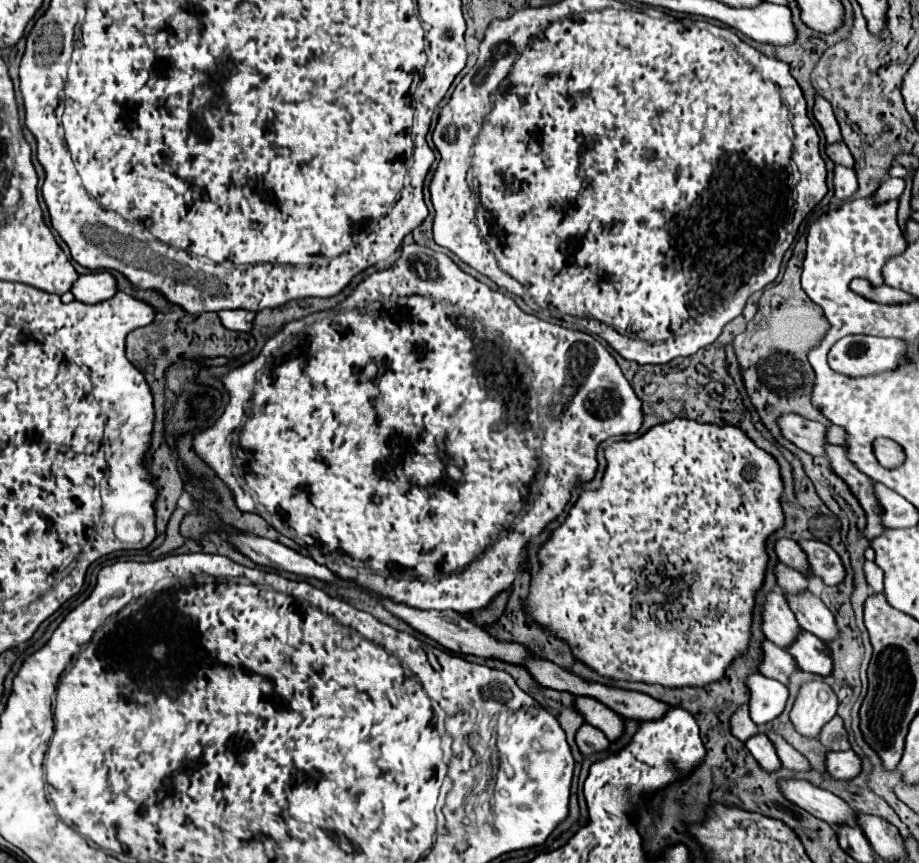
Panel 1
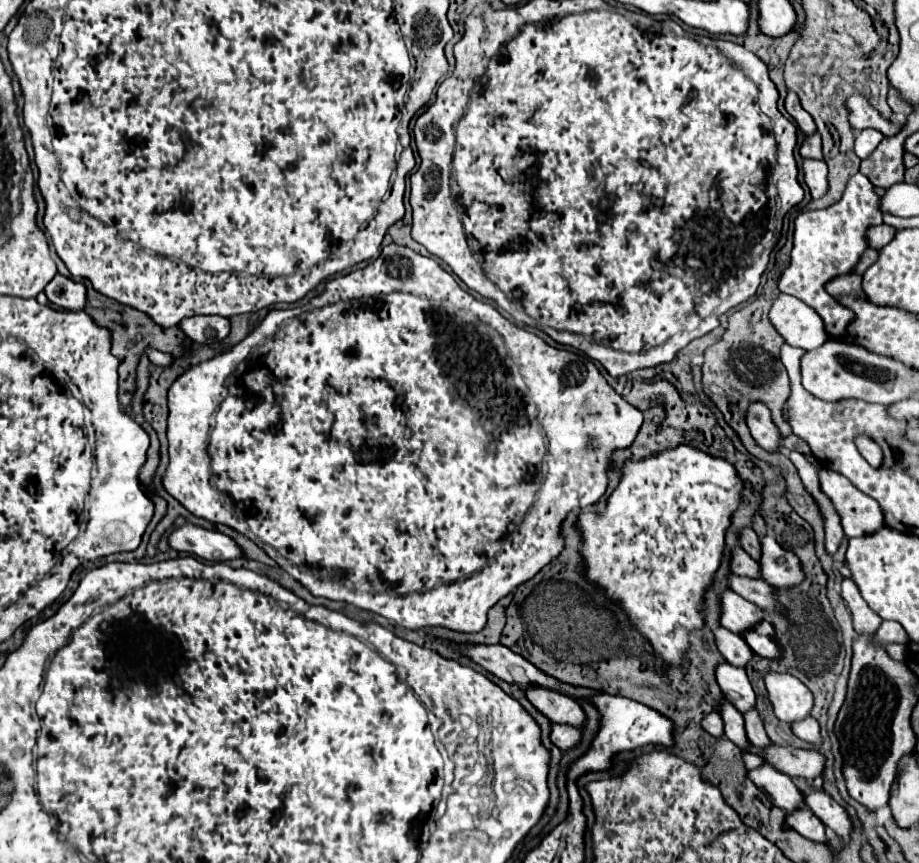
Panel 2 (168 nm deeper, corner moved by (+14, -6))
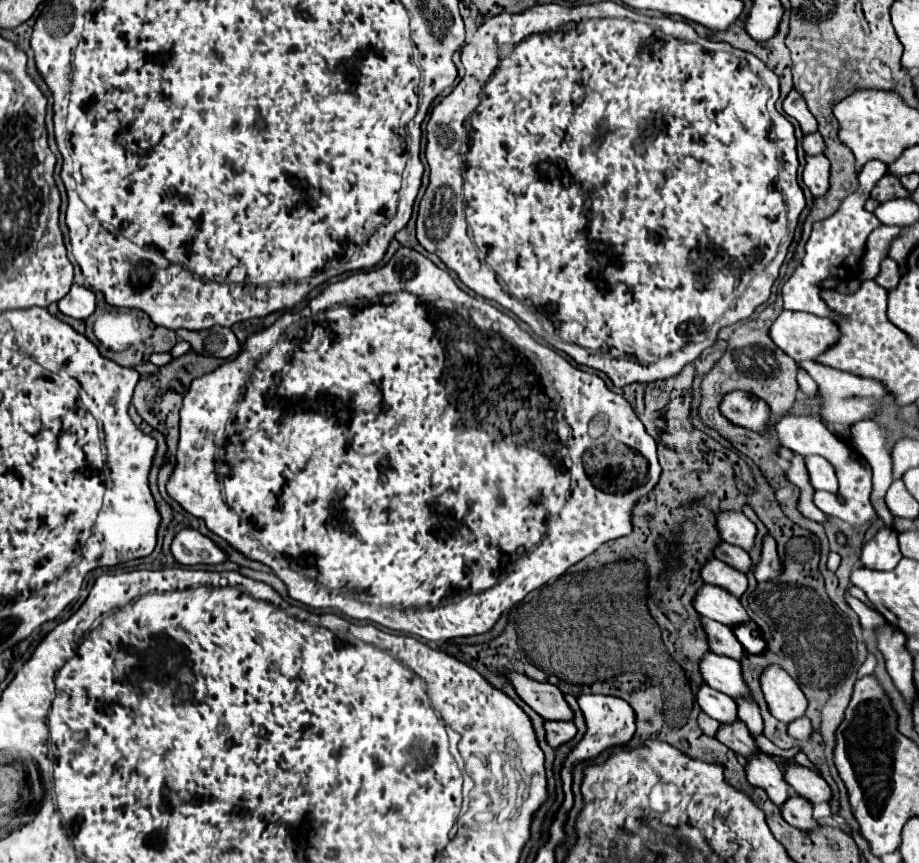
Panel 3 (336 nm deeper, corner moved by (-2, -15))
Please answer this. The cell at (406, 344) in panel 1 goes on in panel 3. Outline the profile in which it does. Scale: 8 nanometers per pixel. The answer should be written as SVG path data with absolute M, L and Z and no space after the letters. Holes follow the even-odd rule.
M400 247L396 251L396 255L384 267L380 267L376 271L368 271L368 273L354 273L344 281L332 283L320 297L312 299L302 311L298 311L298 313L286 311L272 327L248 337L242 351L234 359L220 365L216 371L212 371L208 375L202 375L202 377L192 381L188 393L184 395L184 405L182 405L182 411L180 411L180 443L178 443L178 455L176 455L176 469L174 469L166 489L168 489L168 495L174 501L178 501L188 513L192 513L194 517L204 519L204 523L208 525L208 529L212 533L216 533L222 539L226 539L228 543L232 543L246 557L256 559L256 561L272 567L272 571L288 585L288 593L290 593L292 599L302 601L303 604L316 607L316 609L336 609L336 611L340 611L340 613L344 613L344 615L348 615L352 619L374 621L374 623L380 623L380 625L384 625L388 629L402 631L402 633L412 633L412 635L418 635L418 637L430 639L430 641L448 641L448 639L454 639L454 637L472 637L472 635L482 635L482 633L490 631L494 627L494 623L498 621L498 617L504 611L508 611L512 605L520 603L530 591L540 589L550 579L558 579L568 567L572 567L578 561L582 561L584 557L588 557L598 545L602 545L602 543L606 543L610 539L618 539L618 537L628 535L632 531L632 523L630 523L632 503L636 503L644 493L648 493L658 483L658 477L660 477L660 463L656 459L656 441L654 441L652 435L648 435L646 427L636 417L632 405L622 395L610 391L606 387L606 383L598 375L586 373L586 371L570 365L560 353L556 353L548 345L542 345L542 343L534 341L526 331L522 331L518 327L518 323L514 319L500 313L488 301L476 299L476 297L464 293L454 283L454 279L446 271L436 267L428 257L420 255L414 249ZM328 311L340 311L340 315L344 315L344 319L328 319ZM594 419L604 419L606 421L604 433L598 435L598 437L588 435L588 427L590 427L590 423Z

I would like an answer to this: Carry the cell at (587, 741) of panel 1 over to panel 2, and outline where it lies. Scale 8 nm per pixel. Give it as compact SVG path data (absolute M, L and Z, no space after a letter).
M552 724L550 726L550 740L560 750L568 750L580 742L580 730L568 724Z

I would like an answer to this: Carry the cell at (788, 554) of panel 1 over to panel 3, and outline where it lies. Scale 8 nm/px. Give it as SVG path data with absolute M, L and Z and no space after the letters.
M720 513L718 515L718 529L726 543L738 545L746 551L752 551L756 541L756 525L744 513Z

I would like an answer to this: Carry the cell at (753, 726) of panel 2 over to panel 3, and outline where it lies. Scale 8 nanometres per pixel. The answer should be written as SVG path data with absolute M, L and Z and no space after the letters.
M736 701L738 703L738 711L740 711L740 719L746 723L746 727L750 729L752 735L762 735L764 729L762 729L762 715L760 715L760 709L756 703L752 701Z

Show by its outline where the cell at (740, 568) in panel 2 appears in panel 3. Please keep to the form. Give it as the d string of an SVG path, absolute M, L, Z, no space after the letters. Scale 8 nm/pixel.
M720 543L720 547L718 547L714 553L716 553L716 557L718 557L720 561L732 565L734 569L738 569L738 571L742 571L742 573L748 573L748 571L754 569L754 563L752 563L750 555L748 555L744 549L736 547L736 545Z

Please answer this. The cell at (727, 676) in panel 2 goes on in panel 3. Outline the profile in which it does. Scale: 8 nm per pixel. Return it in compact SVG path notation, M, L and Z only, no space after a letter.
M708 653L700 663L700 671L704 675L704 681L712 689L716 689L716 691L720 691L720 693L724 693L724 695L728 695L732 699L754 701L752 689L744 681L742 667L740 667L738 661L722 657L722 655Z

